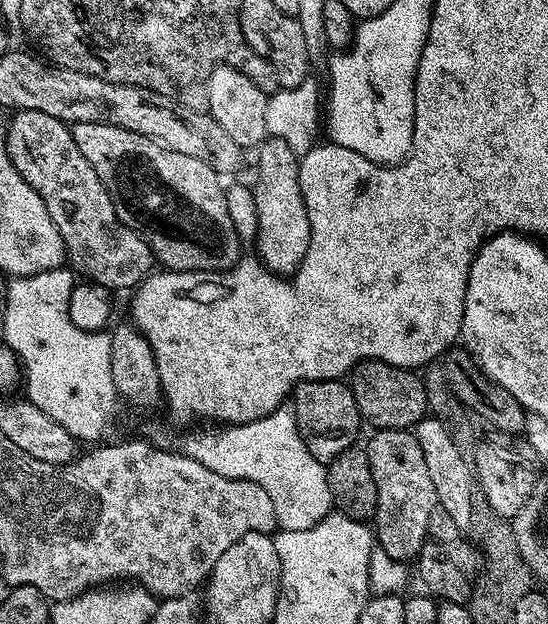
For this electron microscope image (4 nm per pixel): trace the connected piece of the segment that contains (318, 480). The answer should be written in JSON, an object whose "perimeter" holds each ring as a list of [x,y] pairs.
{"perimeter":[[[283,403],[260,419],[248,421],[243,425],[227,425],[221,431],[223,433],[202,433],[199,437],[194,433],[188,434],[180,445],[180,452],[186,457],[194,457],[200,463],[204,463],[204,467],[208,467],[208,471],[216,471],[216,475],[224,475],[228,479],[244,479],[264,487],[264,491],[268,491],[268,499],[272,499],[278,529],[302,531],[304,527],[316,527],[320,519],[332,512],[334,500],[328,487],[326,465],[317,461],[312,451],[308,451],[298,430],[293,404]]]}

